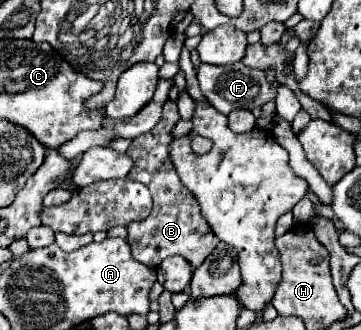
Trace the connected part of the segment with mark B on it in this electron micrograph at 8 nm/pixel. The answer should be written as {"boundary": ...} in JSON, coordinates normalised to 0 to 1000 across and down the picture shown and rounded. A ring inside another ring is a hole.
{"boundary":[[[460,306],[443,373],[410,409],[377,415],[355,452],[355,470],[371,482],[371,506],[355,542],[399,555],[421,579],[421,603],[427,603],[427,633],[416,658],[388,676],[360,676],[355,736],[366,748],[371,785],[421,809],[438,809],[443,791],[471,773],[504,773],[521,785],[532,809],[548,809],[609,736],[593,700],[582,694],[576,670],[560,658],[543,597],[504,561],[471,488],[471,433],[482,427],[476,385],[493,367],[499,367],[499,348],[493,348],[488,312]]]}

